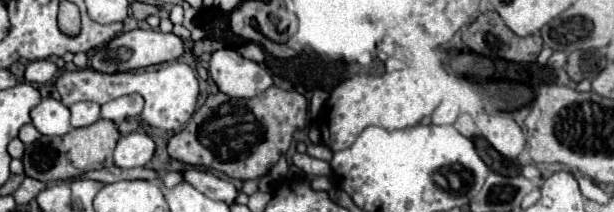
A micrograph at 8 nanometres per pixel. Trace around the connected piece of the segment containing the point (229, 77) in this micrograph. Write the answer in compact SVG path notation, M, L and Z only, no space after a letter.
M233 49L215 51L209 63L209 73L219 91L235 99L251 99L273 85L273 79L265 69Z

